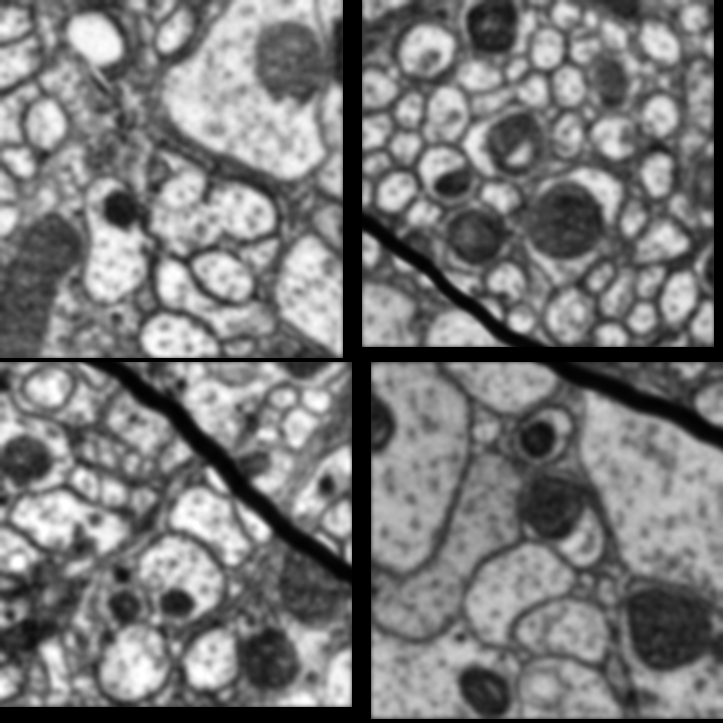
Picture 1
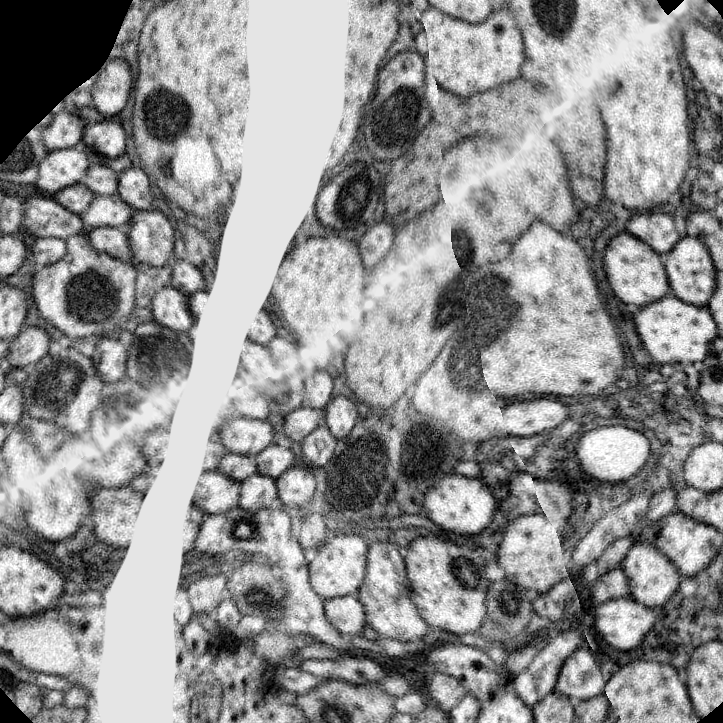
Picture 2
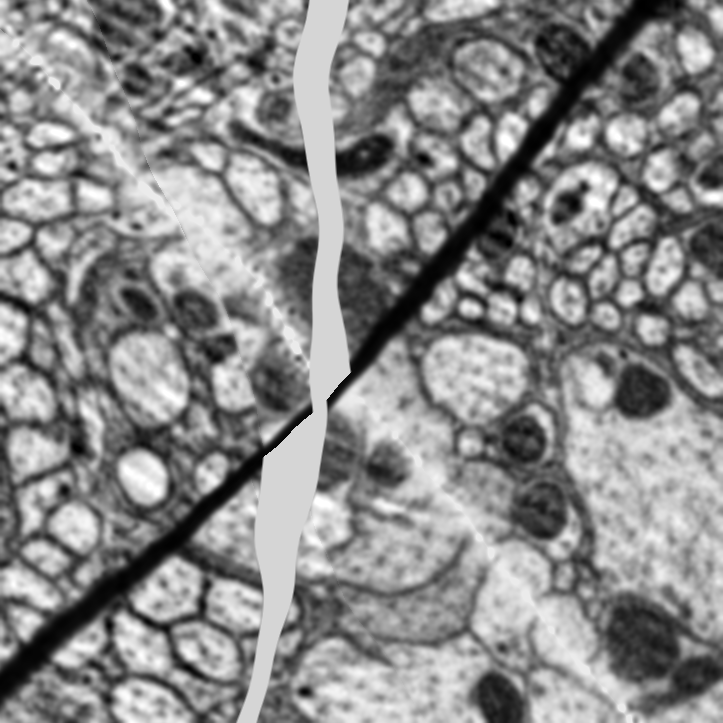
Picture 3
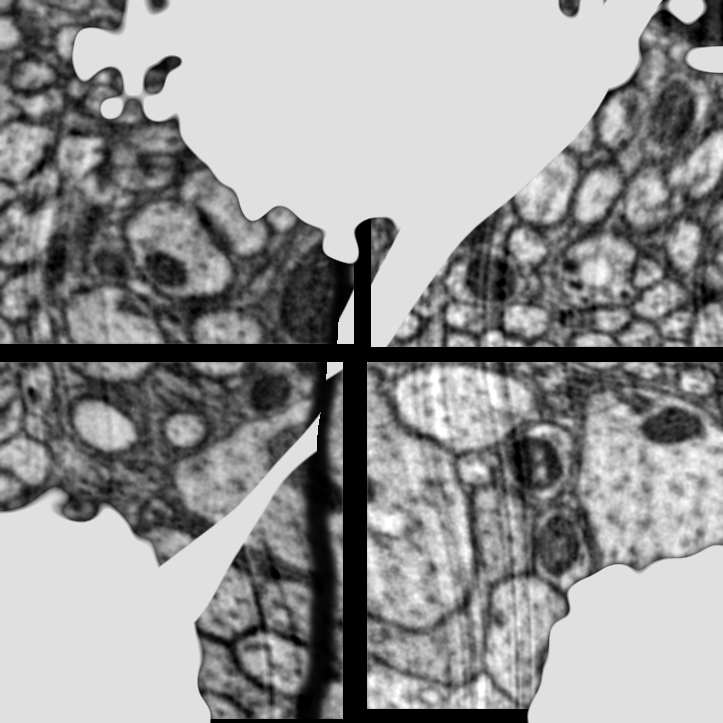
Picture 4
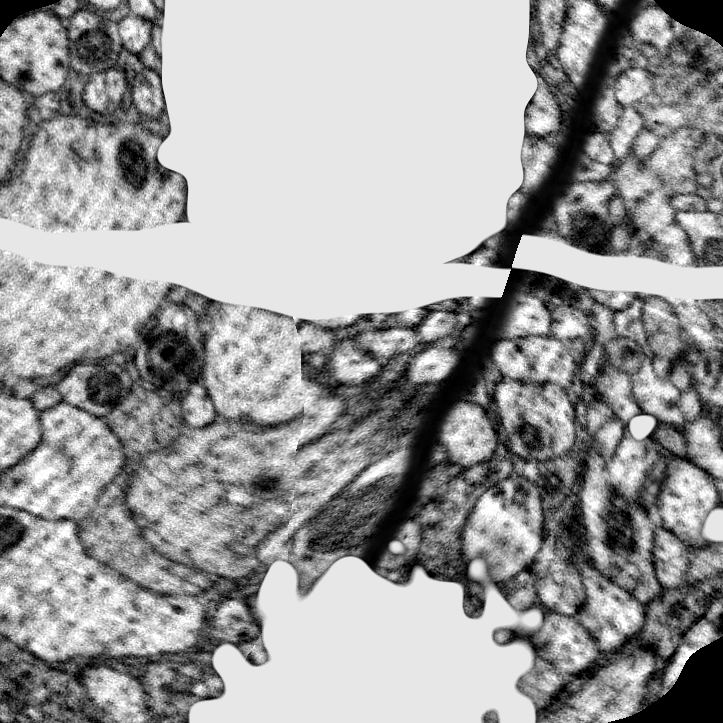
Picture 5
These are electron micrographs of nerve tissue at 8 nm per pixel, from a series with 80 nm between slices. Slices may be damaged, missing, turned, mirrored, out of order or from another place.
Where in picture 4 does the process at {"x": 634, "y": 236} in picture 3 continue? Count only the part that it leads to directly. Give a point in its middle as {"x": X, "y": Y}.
{"x": 670, "y": 295}

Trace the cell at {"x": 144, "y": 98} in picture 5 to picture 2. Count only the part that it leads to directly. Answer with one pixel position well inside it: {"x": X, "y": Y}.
{"x": 108, "y": 139}

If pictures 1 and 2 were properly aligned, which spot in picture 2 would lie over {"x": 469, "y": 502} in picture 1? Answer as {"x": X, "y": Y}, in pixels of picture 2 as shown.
{"x": 434, "y": 190}

